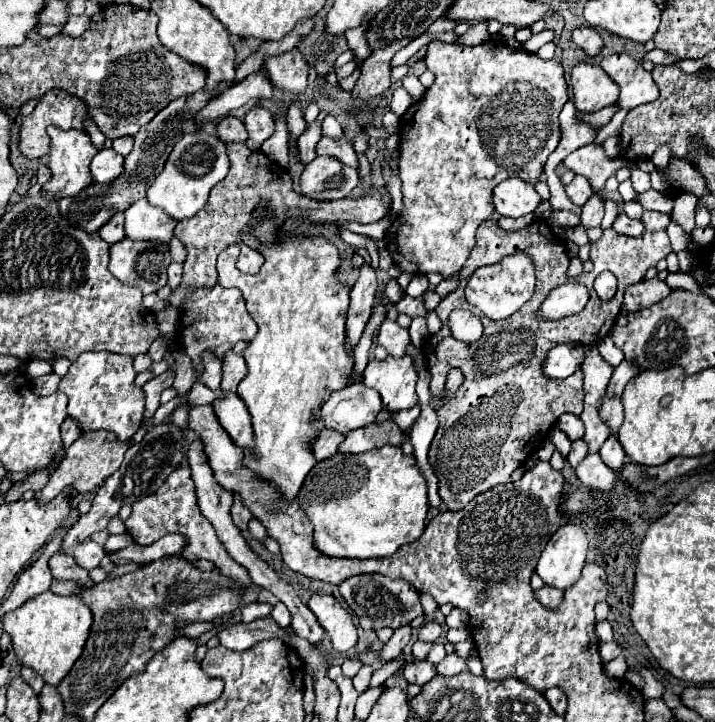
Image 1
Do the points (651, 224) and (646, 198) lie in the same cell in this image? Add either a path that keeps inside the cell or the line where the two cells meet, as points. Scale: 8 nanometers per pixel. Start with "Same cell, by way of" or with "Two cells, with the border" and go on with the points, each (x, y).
Two cells, with the border (645, 209), (650, 211), (664, 212), (671, 215)

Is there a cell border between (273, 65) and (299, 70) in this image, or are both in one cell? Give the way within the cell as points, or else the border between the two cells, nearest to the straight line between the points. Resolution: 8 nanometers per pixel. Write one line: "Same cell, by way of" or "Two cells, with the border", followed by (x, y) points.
Same cell, by way of (286, 65)

